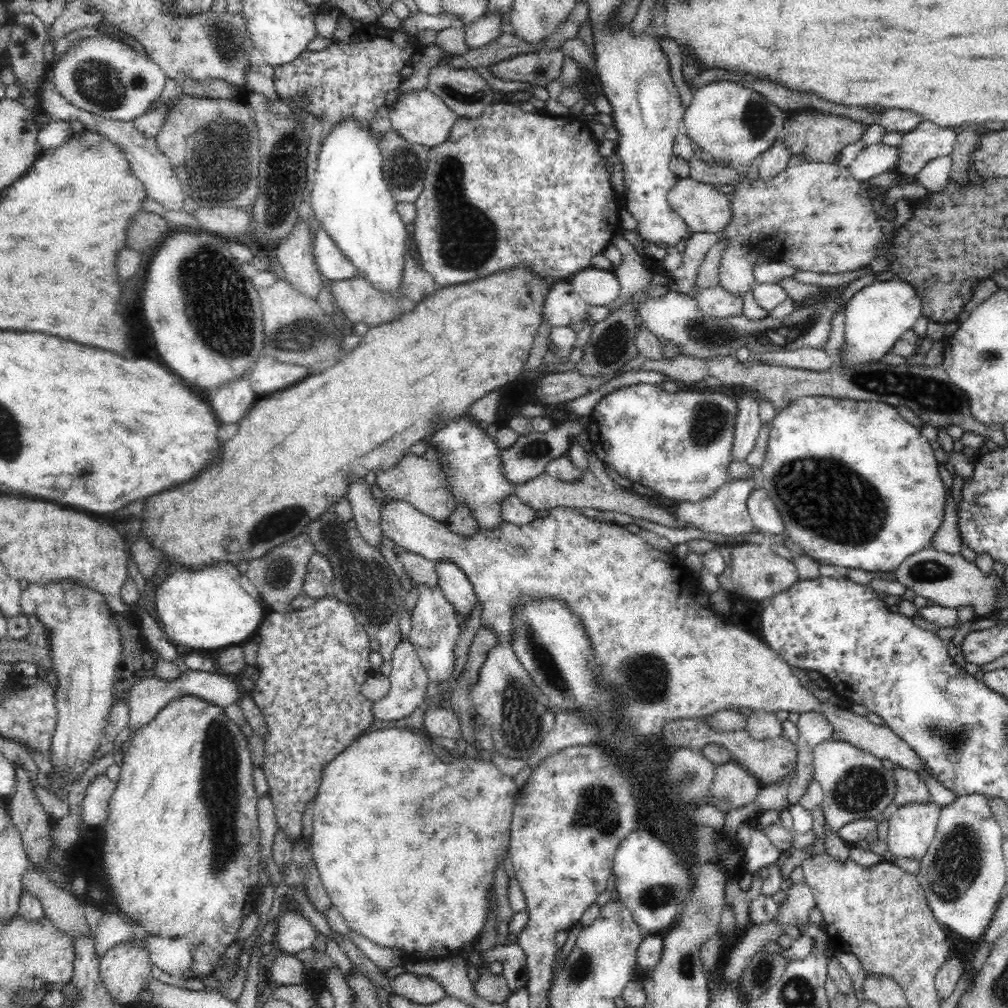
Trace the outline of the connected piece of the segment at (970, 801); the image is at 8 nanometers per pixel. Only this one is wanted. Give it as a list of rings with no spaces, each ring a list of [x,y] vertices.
[[[965,793],[956,797],[951,804],[941,807],[936,834],[916,874],[936,921],[967,944],[980,942],[1001,902],[1000,891],[1007,883],[1002,851],[1004,838],[987,798],[978,793]]]

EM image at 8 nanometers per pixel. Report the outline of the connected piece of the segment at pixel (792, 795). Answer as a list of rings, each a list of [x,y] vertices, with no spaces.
[[[822,711],[801,712],[797,722],[798,760],[794,777],[788,785],[788,807],[798,803],[814,779],[813,750],[817,744],[832,739],[833,724]]]

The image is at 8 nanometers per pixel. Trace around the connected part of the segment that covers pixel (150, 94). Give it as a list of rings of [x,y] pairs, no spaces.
[[[110,35],[90,36],[53,62],[55,90],[70,105],[115,121],[130,122],[148,111],[165,87],[167,77],[152,59]]]

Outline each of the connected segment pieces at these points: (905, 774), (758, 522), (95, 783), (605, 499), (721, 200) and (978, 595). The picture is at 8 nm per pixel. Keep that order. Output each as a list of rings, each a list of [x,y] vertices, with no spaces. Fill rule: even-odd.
[[[894,766],[892,769],[896,781],[896,806],[900,807],[911,801],[926,802],[931,800],[926,784],[916,775],[916,771],[898,766]]]
[[[764,488],[752,490],[747,501],[747,509],[756,530],[768,532],[768,534],[783,534],[785,532],[779,510],[774,506],[774,502],[768,498]]]
[[[105,774],[92,779],[83,799],[83,821],[87,825],[102,825],[107,819],[108,803],[113,795],[116,783]]]
[[[593,452],[587,454],[588,468],[581,472],[581,476],[575,481],[561,481],[552,478],[548,473],[544,472],[540,476],[533,477],[532,480],[526,481],[525,484],[515,486],[516,497],[528,507],[532,507],[536,512],[538,510],[552,510],[555,508],[566,507],[570,509],[595,508],[596,510],[612,510],[614,512],[622,512],[629,514],[634,518],[644,518],[650,522],[676,528],[685,528],[684,523],[678,522],[674,513],[670,513],[668,508],[651,506],[641,498],[641,496],[625,489],[613,479],[610,479],[605,472],[605,463],[599,460]]]
[[[691,177],[679,178],[676,184],[668,191],[668,204],[685,221],[690,232],[715,232],[727,228],[732,221],[732,207],[730,192],[726,188],[713,184],[702,183]]]
[[[932,547],[912,554],[894,572],[896,574],[894,580],[900,581],[916,595],[927,598],[930,603],[936,602],[938,605],[954,609],[958,606],[982,608],[982,616],[976,618],[986,619],[990,618],[990,614],[997,614],[1000,594],[1006,596],[1004,578],[998,574],[998,571],[984,574],[974,562],[968,562],[959,553],[947,554]]]

